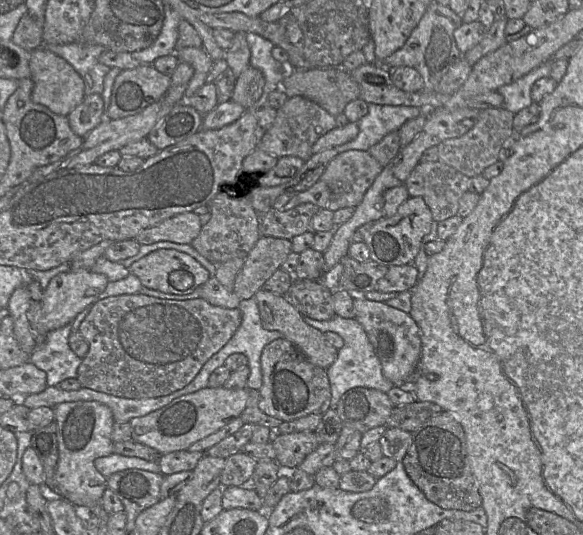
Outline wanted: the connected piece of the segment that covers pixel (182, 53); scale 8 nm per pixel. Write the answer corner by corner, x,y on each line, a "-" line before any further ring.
201,47
181,48
175,51
174,54
179,61
190,64
194,69
194,74
183,95
182,103
186,103
200,87
207,83
207,75
214,61

